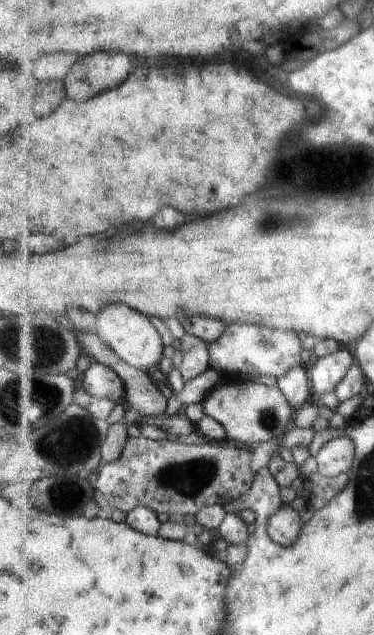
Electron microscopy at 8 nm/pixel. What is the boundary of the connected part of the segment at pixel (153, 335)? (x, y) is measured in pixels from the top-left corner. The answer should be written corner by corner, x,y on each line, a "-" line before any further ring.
125,304
111,305
107,307
99,317
99,335
103,341
107,341
115,353
125,359
129,365
151,373
158,368
163,357
165,346
157,327
151,323
150,316
137,311
134,307

